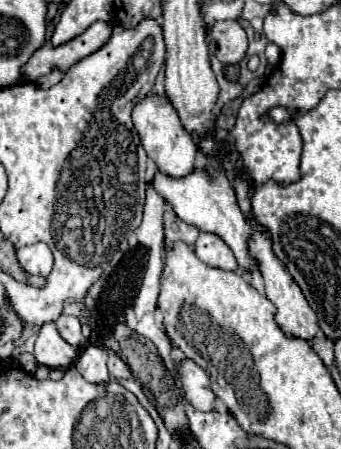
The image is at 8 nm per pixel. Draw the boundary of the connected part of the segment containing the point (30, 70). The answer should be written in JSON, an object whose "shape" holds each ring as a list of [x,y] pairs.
{"shape":[[[98,20],[86,32],[60,44],[58,48],[52,44],[44,44],[22,68],[22,74],[36,82],[40,76],[50,74],[54,68],[58,68],[60,72],[68,72],[76,62],[100,50],[100,46],[104,46],[104,42],[108,42],[108,38],[112,36],[112,30],[114,26],[110,22]]]}

